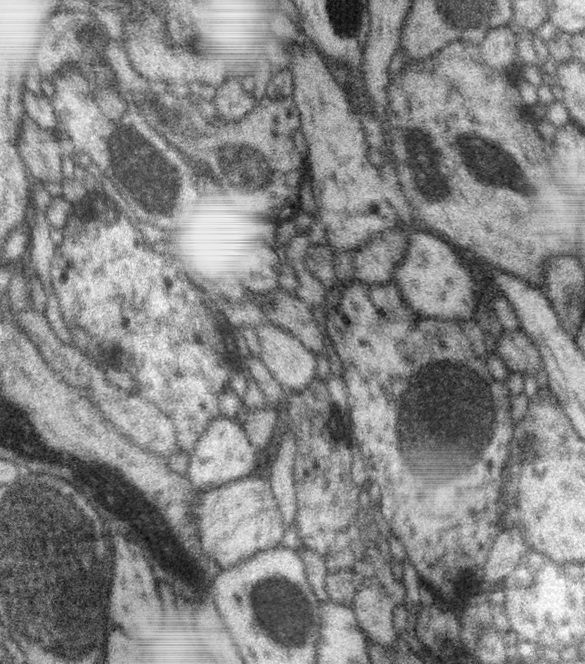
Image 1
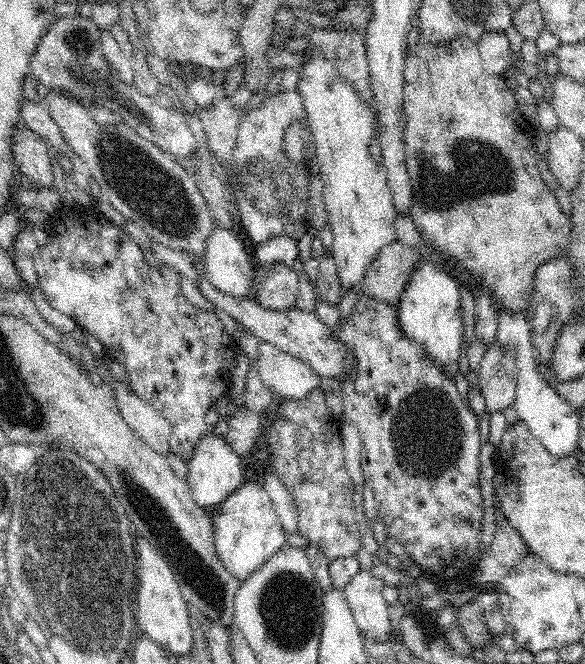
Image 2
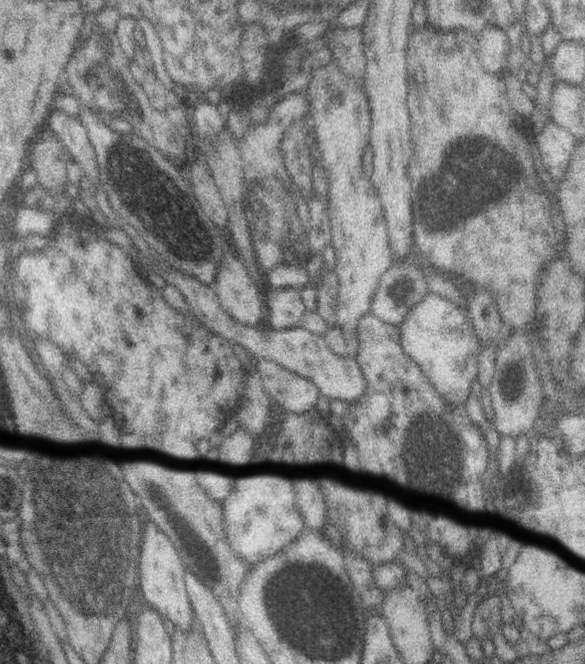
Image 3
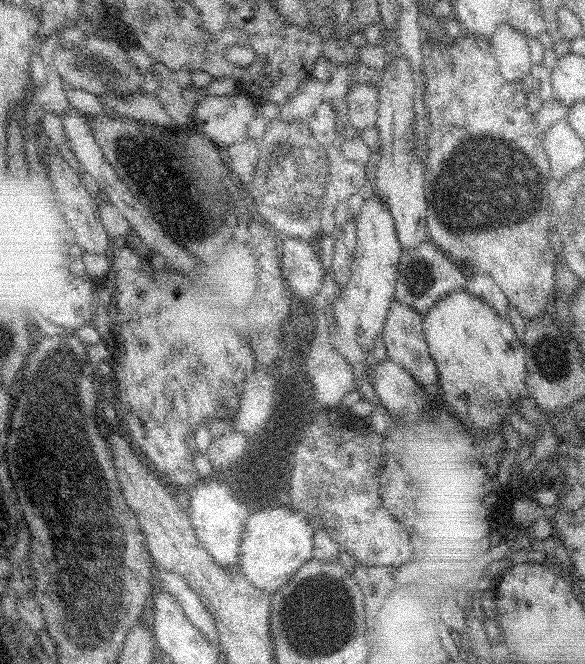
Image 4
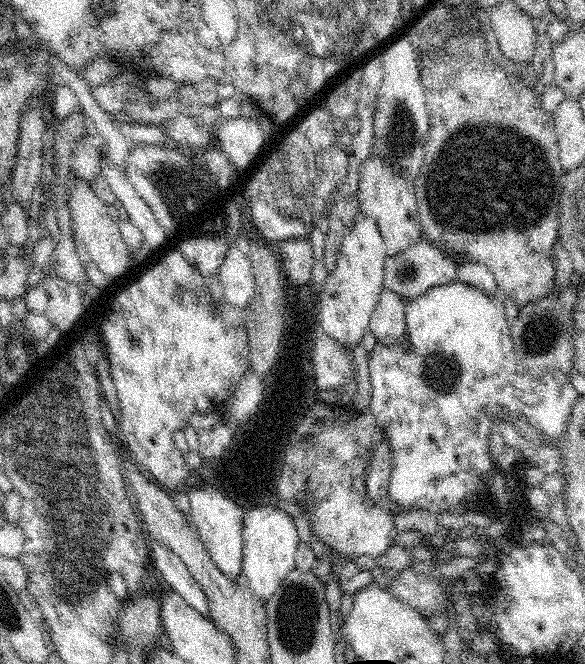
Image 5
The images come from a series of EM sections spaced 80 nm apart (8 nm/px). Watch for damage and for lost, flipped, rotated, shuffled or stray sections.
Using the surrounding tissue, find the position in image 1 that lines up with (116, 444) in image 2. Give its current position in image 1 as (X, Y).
(105, 451)

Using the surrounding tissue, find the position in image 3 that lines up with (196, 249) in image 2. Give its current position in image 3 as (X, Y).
(199, 268)

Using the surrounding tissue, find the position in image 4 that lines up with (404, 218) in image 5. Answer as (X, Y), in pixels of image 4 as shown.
(417, 224)

